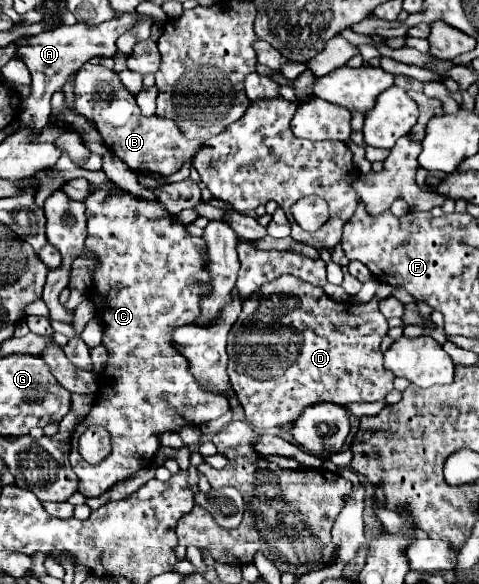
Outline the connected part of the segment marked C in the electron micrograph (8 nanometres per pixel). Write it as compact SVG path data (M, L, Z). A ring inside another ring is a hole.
M111 181L101 187L89 185L89 195L85 197L83 205L87 215L85 247L97 255L89 299L95 305L95 315L103 323L103 345L109 351L113 369L109 369L109 365L103 369L101 377L107 381L99 383L101 395L97 395L89 415L75 427L75 433L71 435L71 467L79 479L79 493L85 497L99 497L115 483L129 479L151 463L159 449L161 433L179 433L187 425L209 423L229 411L229 401L223 393L201 387L189 371L189 361L175 349L173 339L165 337L181 325L193 325L199 317L199 281L207 283L207 271L203 271L203 237L189 237L181 225L173 223L173 215L159 201L147 201L131 195ZM91 425L103 425L111 433L113 445L109 457L97 465L83 461L77 451L79 437Z

